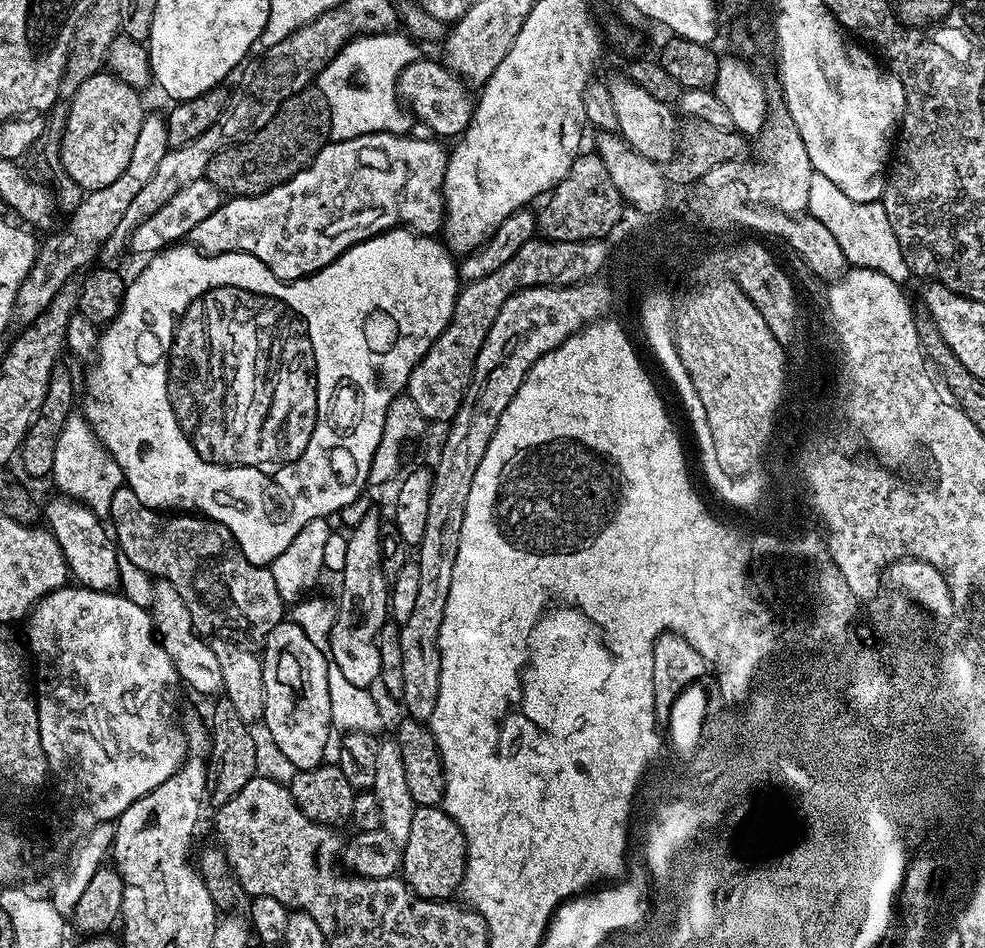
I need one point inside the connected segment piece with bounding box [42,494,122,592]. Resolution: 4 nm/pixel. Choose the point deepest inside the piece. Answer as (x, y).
(89, 549)

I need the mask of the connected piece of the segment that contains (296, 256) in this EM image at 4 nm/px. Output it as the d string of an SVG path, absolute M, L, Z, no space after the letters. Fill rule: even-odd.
M389 132L362 134L358 138L350 138L349 140L332 140L325 144L308 168L302 169L300 173L277 188L272 188L257 196L233 196L225 199L219 210L210 214L210 218L198 222L194 233L195 247L209 256L216 256L220 252L245 252L254 258L258 258L258 262L265 264L278 279L301 280L303 276L310 276L318 270L322 270L330 262L334 262L346 249L353 248L355 244L360 244L372 236L380 236L383 232L389 232L392 228L407 226L413 232L420 233L421 236L435 237L444 226L444 179L446 178L446 166L450 155L449 149L447 147L444 149L440 144L443 143L436 138L419 140L411 134L395 136Z

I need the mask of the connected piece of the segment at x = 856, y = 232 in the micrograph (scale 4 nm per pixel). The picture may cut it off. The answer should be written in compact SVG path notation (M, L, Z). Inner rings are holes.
M813 172L806 203L808 203L807 215L822 222L827 230L834 234L851 267L878 270L879 273L886 274L888 278L899 284L911 279L912 273L881 201L868 204L854 202L852 198L842 193L838 186L834 186L834 182L826 178L826 174Z

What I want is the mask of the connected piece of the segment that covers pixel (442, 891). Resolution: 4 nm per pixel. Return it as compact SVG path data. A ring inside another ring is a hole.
M417 807L414 822L410 822L410 838L402 845L402 879L412 893L427 900L451 901L460 891L467 857L466 838L458 822L451 820L443 807Z

